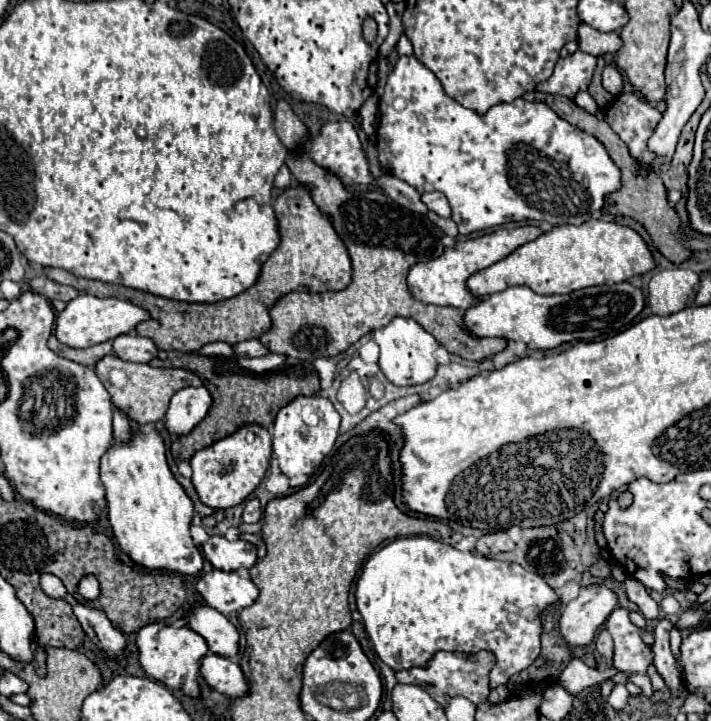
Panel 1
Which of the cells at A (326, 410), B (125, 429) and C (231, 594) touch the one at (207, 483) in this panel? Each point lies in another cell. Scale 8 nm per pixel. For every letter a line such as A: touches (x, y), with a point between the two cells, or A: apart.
A: touches (272, 443)
B: apart
C: apart

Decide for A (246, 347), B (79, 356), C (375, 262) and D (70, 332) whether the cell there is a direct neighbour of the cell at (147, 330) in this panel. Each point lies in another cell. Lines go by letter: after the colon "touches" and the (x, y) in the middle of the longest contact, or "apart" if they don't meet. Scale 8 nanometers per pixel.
A: touches (243, 340)
B: apart
C: touches (307, 290)
D: touches (124, 300)

